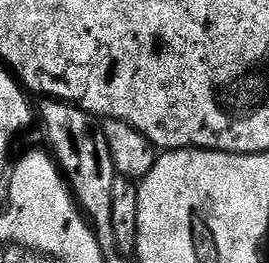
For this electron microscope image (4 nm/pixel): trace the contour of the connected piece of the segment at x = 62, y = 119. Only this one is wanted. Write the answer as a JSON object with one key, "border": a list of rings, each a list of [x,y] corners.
{"border":[[[49,98],[44,108],[39,108],[38,115],[44,118],[44,127],[48,130],[48,139],[52,142],[51,154],[61,172],[70,184],[70,190],[85,216],[90,220],[100,240],[101,247],[116,247],[114,233],[114,189],[118,182],[114,157],[106,141],[101,124],[87,111],[63,99]]]}

